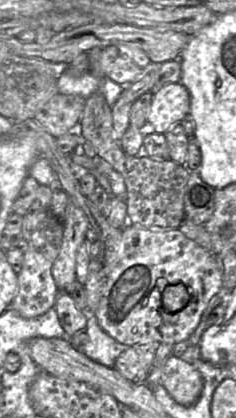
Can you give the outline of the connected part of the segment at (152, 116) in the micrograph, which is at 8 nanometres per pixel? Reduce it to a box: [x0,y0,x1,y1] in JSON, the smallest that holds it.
[147,82,190,133]

